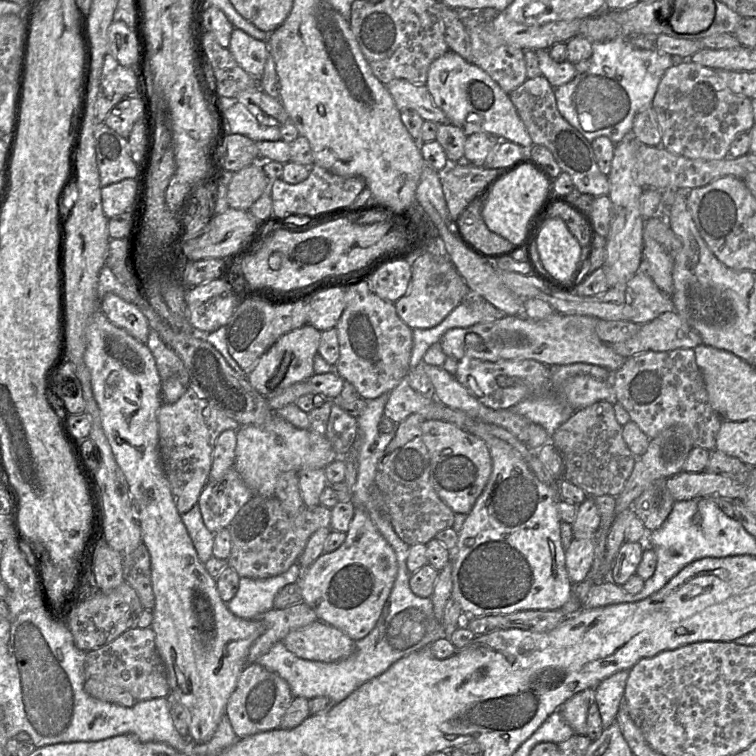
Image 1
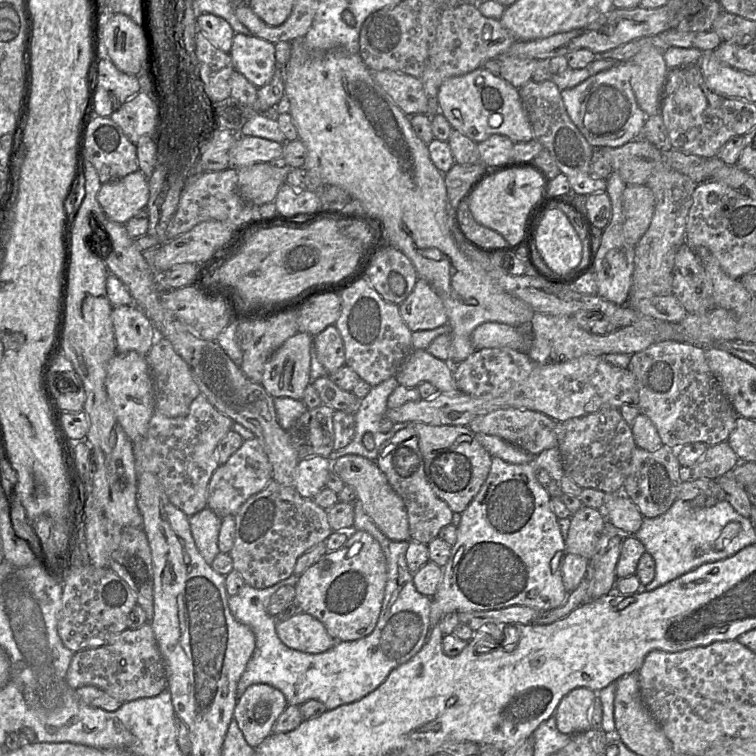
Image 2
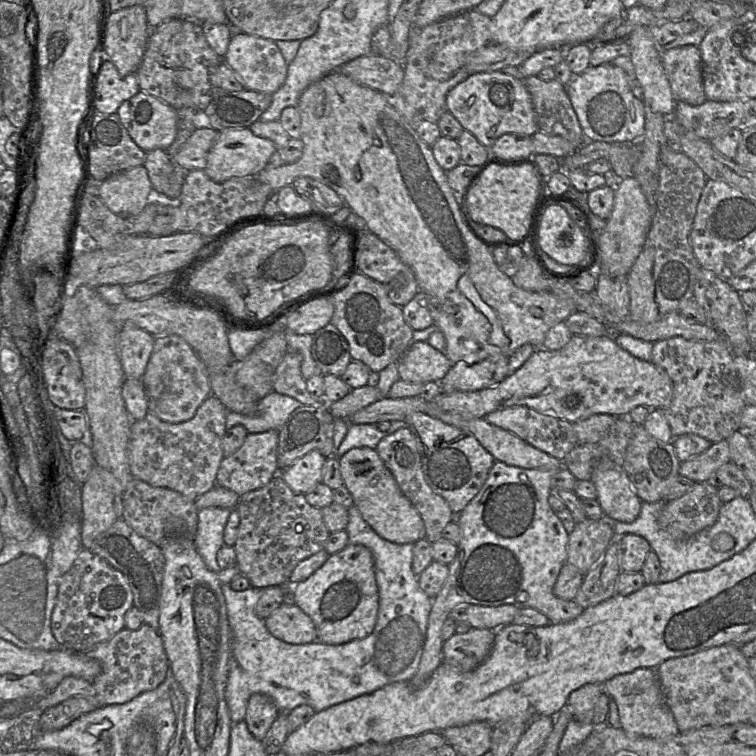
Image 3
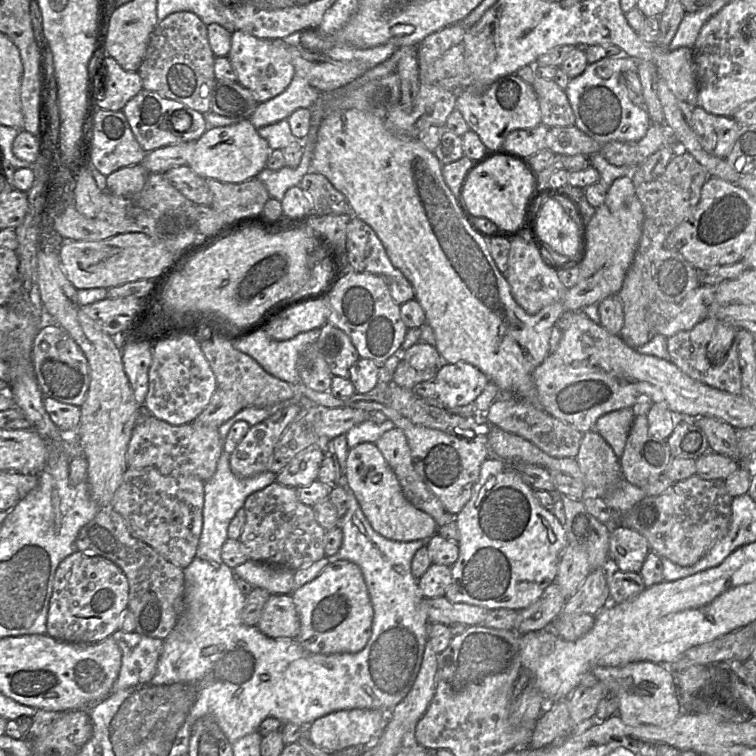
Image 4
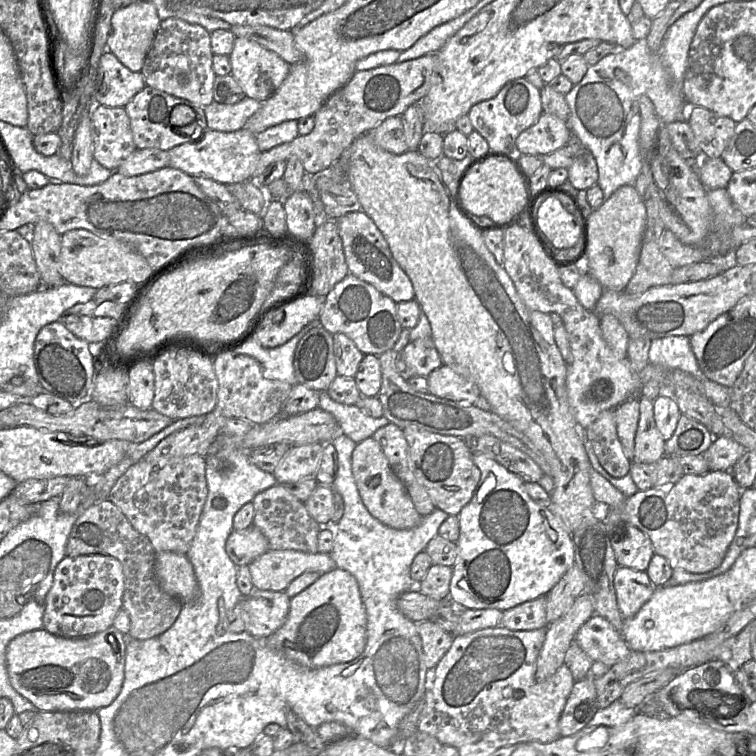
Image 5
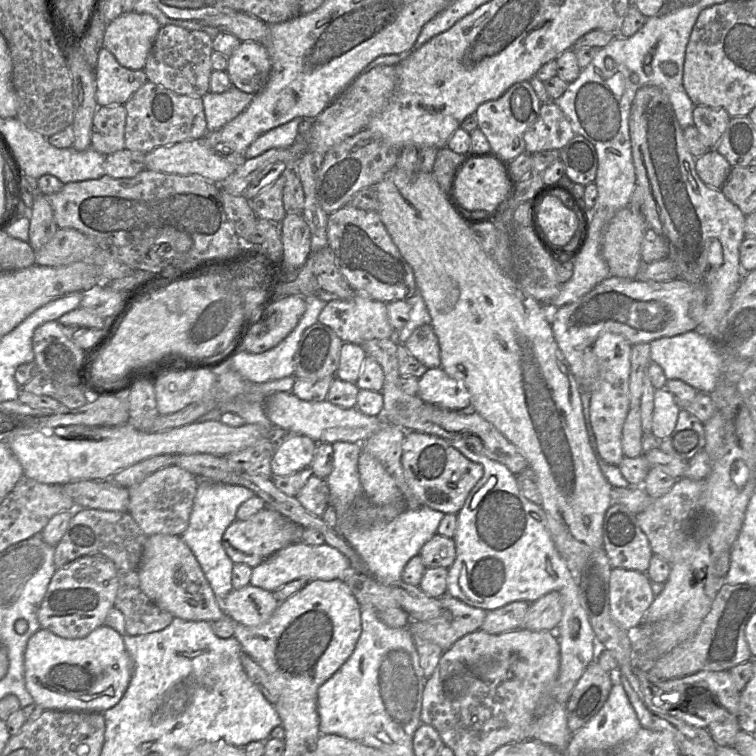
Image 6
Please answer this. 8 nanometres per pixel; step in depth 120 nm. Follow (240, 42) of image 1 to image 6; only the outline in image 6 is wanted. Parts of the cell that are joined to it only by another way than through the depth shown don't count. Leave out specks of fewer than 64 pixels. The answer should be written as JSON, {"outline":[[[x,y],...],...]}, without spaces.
{"outline":[[[254,41],[241,42],[229,56],[226,73],[240,91],[257,94],[266,85],[272,61],[266,47]]]}

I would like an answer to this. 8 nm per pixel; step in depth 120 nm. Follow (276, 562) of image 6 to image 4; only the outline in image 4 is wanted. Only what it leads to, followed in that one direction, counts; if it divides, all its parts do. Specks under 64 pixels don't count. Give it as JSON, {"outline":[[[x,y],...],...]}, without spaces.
{"outline":[[[248,560],[236,566],[233,571],[236,578],[242,578],[253,587],[263,588],[270,594],[287,595],[293,592],[296,570]]]}

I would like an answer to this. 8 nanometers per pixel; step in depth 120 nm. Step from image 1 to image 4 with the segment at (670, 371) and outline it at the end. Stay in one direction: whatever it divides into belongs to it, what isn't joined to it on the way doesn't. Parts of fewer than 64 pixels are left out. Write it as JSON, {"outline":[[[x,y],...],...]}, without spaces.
{"outline":[[[706,318],[692,329],[668,337],[669,361],[696,381],[740,395],[742,376],[736,342],[737,331],[738,329],[719,320]]]}

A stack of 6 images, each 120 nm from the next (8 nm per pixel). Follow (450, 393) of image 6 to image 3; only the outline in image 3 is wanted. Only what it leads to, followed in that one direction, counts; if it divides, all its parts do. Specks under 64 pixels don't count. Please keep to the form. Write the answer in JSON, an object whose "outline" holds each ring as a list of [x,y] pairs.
{"outline":[[[488,358],[474,364],[459,361],[438,383],[442,393],[473,392],[497,385],[508,375],[509,358]]]}

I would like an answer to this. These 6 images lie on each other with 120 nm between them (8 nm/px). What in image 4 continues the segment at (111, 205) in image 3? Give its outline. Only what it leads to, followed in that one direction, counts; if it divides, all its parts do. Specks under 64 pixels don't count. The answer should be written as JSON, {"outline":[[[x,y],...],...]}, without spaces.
{"outline":[[[141,164],[122,167],[107,176],[106,191],[116,196],[132,197],[143,189],[149,174]]]}

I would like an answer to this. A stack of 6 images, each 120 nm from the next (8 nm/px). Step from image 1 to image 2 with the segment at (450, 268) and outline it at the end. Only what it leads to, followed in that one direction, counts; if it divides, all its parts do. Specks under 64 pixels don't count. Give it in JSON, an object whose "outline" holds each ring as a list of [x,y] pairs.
{"outline":[[[422,278],[417,279],[413,291],[398,307],[411,332],[433,330],[448,323],[442,299]]]}

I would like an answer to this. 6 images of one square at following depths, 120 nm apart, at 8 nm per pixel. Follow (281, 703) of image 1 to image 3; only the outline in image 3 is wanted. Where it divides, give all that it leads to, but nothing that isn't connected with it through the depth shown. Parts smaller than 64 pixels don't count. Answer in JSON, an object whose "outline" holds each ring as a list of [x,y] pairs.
{"outline":[[[254,693],[248,700],[244,721],[250,733],[262,742],[280,712],[271,697],[263,693]]]}

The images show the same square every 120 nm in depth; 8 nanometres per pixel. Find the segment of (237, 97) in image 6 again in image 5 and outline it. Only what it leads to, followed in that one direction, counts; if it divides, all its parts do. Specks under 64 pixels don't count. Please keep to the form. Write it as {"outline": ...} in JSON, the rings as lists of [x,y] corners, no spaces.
{"outline":[[[245,97],[236,104],[212,102],[204,107],[209,130],[235,132],[244,127],[247,120],[261,107],[261,102]]]}

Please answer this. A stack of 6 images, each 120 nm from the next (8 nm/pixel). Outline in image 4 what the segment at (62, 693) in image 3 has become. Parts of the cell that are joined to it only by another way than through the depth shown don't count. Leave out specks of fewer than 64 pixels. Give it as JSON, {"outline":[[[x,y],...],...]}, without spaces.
{"outline":[[[120,628],[111,636],[122,653],[120,671],[111,692],[150,681],[157,671],[163,640]]]}

